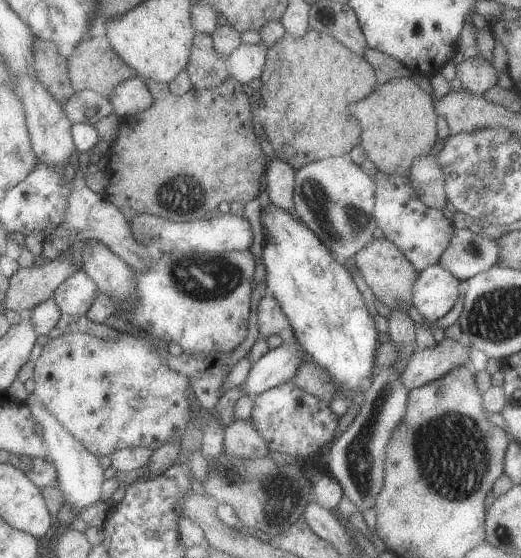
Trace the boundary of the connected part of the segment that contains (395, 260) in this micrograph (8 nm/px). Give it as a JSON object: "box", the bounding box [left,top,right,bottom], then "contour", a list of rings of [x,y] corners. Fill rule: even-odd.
{"box":[353,238,418,311],"contour":[[[373,238],[353,256],[353,259],[360,276],[372,290],[374,298],[386,305],[389,310],[401,311],[413,305],[412,289],[418,272],[414,272],[394,243],[385,238]]]}

